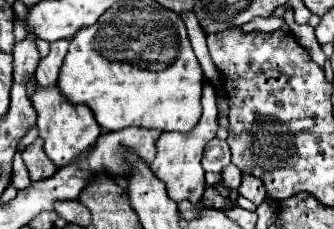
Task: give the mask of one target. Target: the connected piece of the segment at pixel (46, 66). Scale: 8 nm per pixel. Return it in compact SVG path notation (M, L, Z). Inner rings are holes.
M67 39L51 43L49 55L39 61L39 67L35 71L35 81L37 81L39 87L47 87L49 89L49 87L55 85L59 69L63 65L63 59L65 59L65 53L67 53L67 47L69 47Z

